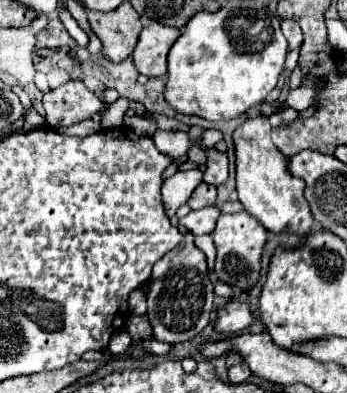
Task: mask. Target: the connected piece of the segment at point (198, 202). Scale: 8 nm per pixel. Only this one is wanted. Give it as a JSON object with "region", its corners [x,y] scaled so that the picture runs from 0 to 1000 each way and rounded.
{"region":[[[585,463],[585,468],[573,468],[573,473],[562,478],[562,489],[550,494],[550,504],[545,504],[539,519],[545,519],[550,534],[579,534],[579,529],[591,529],[591,524],[620,519],[620,504],[625,504],[625,478]]]}

